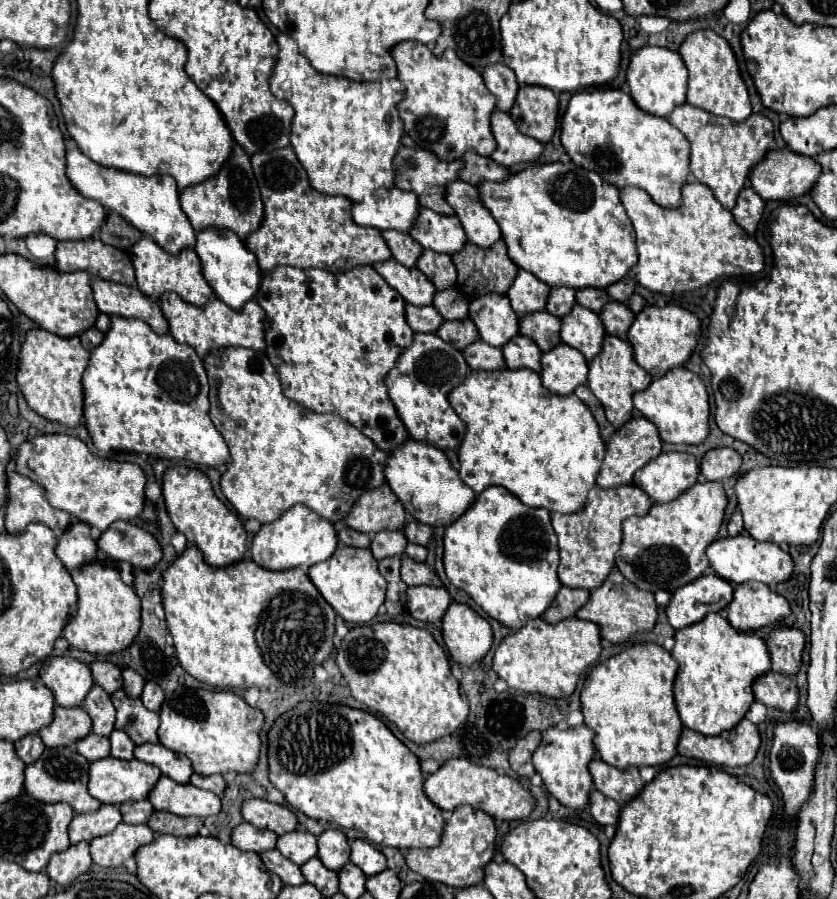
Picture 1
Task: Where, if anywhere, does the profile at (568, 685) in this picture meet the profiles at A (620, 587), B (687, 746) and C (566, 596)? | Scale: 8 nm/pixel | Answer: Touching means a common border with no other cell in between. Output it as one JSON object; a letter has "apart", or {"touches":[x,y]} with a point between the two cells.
{"A":{"touches":[591,621]},"B":"apart","C":{"touches":[558,622]}}

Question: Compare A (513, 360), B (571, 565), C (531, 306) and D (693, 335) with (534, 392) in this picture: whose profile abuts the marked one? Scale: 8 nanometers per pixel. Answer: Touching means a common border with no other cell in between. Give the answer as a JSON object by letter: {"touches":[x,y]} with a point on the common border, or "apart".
{"A":{"touches":[523,368]},"B":{"touches":[575,511]},"C":"apart","D":"apart"}

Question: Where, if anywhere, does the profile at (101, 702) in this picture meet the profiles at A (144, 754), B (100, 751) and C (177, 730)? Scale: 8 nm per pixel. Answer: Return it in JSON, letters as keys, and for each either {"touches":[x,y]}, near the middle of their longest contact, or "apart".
{"A":"apart","B":{"touches":[99,735]},"C":"apart"}

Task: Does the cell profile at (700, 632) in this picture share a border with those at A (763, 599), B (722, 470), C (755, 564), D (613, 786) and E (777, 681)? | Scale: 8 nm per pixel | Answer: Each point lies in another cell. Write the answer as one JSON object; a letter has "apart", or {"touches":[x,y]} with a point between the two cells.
{"A":{"touches":[737,628]},"B":"apart","C":"apart","D":"apart","E":{"touches":[754,682]}}

